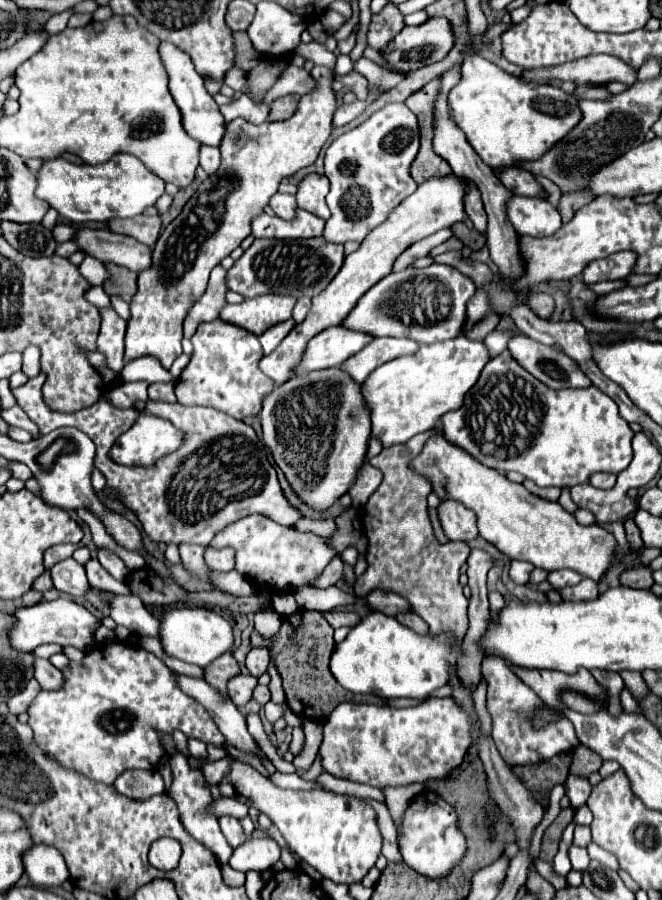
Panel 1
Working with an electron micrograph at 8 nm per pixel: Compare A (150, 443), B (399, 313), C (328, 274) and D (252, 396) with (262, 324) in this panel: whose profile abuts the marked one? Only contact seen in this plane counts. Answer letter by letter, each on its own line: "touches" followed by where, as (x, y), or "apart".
A: apart
B: apart
C: touches (273, 294)
D: touches (238, 326)

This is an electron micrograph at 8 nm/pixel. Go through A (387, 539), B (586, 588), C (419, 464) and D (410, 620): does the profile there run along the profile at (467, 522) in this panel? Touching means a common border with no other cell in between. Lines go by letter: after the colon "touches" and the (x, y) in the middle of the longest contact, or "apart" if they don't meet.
A: touches (458, 541)
B: apart
C: touches (467, 508)
D: apart

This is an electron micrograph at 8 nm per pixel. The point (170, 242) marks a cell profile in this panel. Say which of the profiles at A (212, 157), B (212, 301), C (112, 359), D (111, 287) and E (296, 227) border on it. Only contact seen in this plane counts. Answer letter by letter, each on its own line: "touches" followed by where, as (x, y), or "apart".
A: touches (220, 162)
B: touches (197, 300)
C: touches (124, 343)
D: touches (136, 288)
E: touches (251, 219)

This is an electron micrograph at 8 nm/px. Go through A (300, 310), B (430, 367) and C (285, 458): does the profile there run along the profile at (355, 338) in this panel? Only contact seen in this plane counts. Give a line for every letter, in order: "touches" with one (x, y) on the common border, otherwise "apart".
A: apart
B: apart
C: touches (316, 370)

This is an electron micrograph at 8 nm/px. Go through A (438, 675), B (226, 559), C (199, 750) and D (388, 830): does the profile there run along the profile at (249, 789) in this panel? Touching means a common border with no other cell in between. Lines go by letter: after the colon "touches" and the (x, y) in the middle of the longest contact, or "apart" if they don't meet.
A: apart
B: apart
C: apart
D: touches (377, 819)

